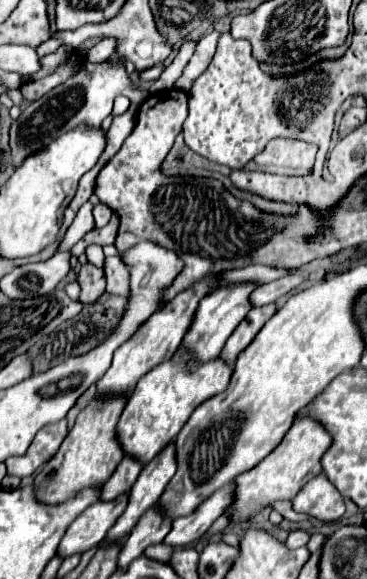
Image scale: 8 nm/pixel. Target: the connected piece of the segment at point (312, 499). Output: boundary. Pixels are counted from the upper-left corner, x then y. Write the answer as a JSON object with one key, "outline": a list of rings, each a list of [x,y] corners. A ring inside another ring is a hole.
{"outline":[[[324,474],[310,480],[292,500],[292,506],[296,512],[306,512],[312,518],[326,520],[326,522],[338,520],[346,510],[344,498],[336,490],[336,486],[328,482]]]}

